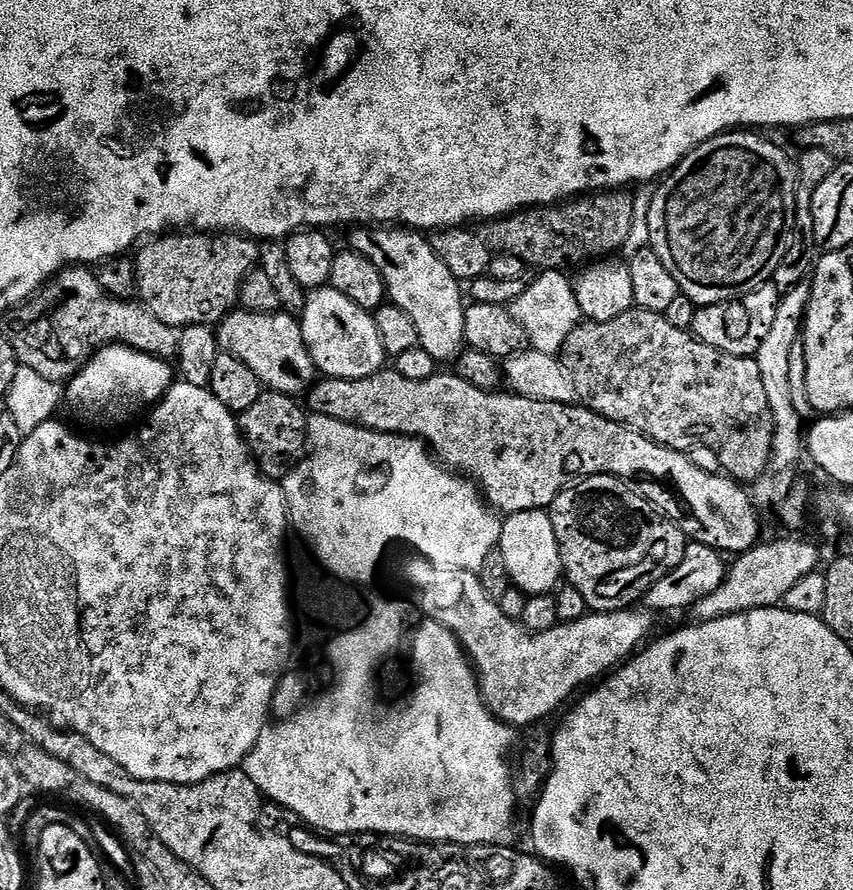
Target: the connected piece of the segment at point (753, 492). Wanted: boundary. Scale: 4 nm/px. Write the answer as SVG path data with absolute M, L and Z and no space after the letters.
M807 283L799 284L787 289L780 297L778 315L770 325L762 346L758 346L755 360L758 370L762 370L762 386L766 390L766 402L770 402L772 421L774 422L774 438L772 439L772 453L768 459L768 471L762 473L751 485L750 495L757 509L765 510L771 504L783 505L789 493L792 492L796 476L796 467L800 459L806 456L806 424L798 412L794 410L794 398L790 386L790 350L794 350L801 343L804 331L804 315L808 313L808 294L810 288Z

